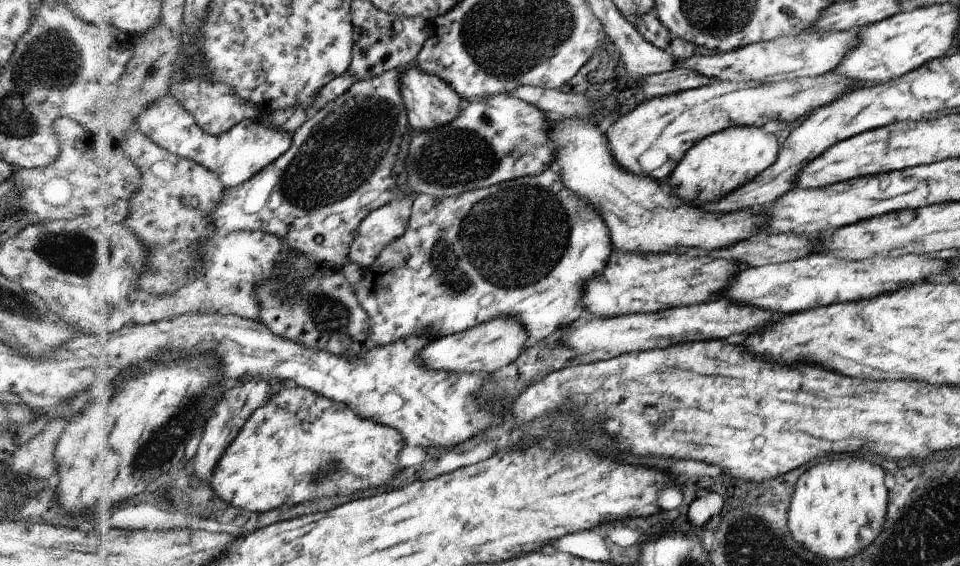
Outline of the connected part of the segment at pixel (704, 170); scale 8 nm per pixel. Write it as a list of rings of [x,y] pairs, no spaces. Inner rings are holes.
[[[729,126],[725,130],[715,132],[713,135],[705,136],[705,139],[699,140],[685,152],[684,159],[677,164],[676,169],[667,177],[665,184],[671,190],[673,196],[677,196],[679,200],[683,200],[687,205],[694,207],[707,204],[707,202],[717,202],[721,196],[725,196],[727,192],[751,182],[755,176],[761,175],[765,168],[772,166],[777,156],[777,142],[771,134],[767,134],[769,127],[757,126]]]

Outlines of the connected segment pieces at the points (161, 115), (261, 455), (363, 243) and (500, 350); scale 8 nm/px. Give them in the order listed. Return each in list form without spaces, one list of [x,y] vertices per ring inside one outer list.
[[[172,94],[167,95],[148,110],[140,114],[139,130],[151,140],[156,141],[165,150],[180,157],[194,160],[216,172],[226,188],[239,187],[251,180],[264,168],[276,162],[291,147],[296,139],[295,132],[280,129],[275,125],[266,125],[262,116],[256,119],[245,119],[220,135],[205,132],[204,128]]]
[[[297,385],[285,387],[271,396],[269,404],[263,404],[253,412],[211,478],[209,485],[225,502],[252,512],[270,512],[286,506],[296,506],[307,500],[319,500],[339,496],[345,492],[361,492],[367,488],[389,485],[391,478],[399,474],[397,452],[403,440],[395,428],[363,420],[351,412],[345,404],[319,396],[313,390]]]
[[[413,196],[395,199],[376,208],[363,220],[350,245],[349,262],[356,269],[368,267],[391,241],[399,238],[408,227]]]
[[[516,316],[495,317],[460,333],[431,340],[420,352],[420,363],[430,369],[445,372],[474,372],[491,376],[501,371],[522,354],[523,342],[528,337]]]

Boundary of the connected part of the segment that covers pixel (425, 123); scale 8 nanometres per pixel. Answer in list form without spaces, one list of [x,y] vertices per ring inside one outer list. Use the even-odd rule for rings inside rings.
[[[404,66],[400,72],[400,95],[408,110],[409,126],[412,131],[428,131],[429,129],[449,124],[462,110],[463,100],[440,78],[425,74],[415,66]]]

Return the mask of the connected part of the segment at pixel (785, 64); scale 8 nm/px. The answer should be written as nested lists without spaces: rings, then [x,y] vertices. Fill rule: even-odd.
[[[856,29],[843,32],[812,32],[777,36],[773,40],[757,42],[719,53],[695,54],[689,59],[675,60],[676,66],[689,67],[693,72],[709,79],[721,81],[753,80],[759,83],[775,83],[802,77],[817,77],[837,67],[841,58],[857,46]]]

